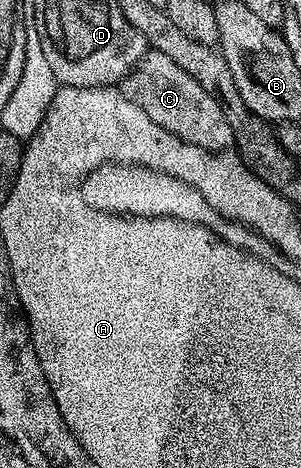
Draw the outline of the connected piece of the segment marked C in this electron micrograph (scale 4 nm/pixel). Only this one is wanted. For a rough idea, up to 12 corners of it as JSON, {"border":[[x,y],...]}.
{"border":[[160,50],[123,79],[124,96],[165,132],[234,147],[218,100]]}

